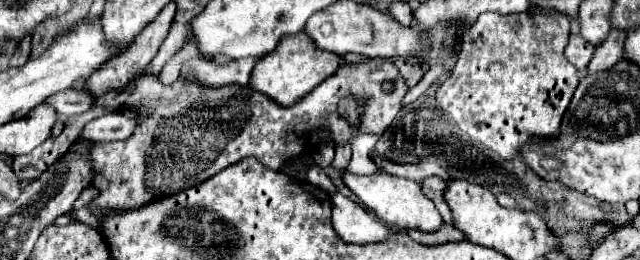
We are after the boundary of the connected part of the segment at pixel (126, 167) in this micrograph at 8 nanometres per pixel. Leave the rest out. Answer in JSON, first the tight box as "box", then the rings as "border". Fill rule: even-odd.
{"box":[90,58,408,214],"border":[[[380,58],[366,60],[360,64],[340,66],[336,74],[320,82],[320,86],[316,86],[312,94],[306,94],[304,100],[298,102],[296,106],[280,106],[278,102],[272,102],[272,98],[268,98],[266,94],[250,90],[250,86],[232,84],[224,88],[202,88],[200,84],[196,86],[192,80],[186,80],[186,78],[178,78],[172,86],[162,86],[156,76],[140,76],[136,90],[126,100],[126,104],[134,106],[134,114],[140,116],[140,122],[134,134],[124,142],[94,144],[90,150],[90,160],[96,170],[94,186],[100,190],[100,196],[90,204],[90,210],[92,214],[102,214],[108,210],[126,210],[126,208],[146,206],[152,200],[188,190],[204,182],[206,178],[212,178],[214,174],[222,172],[224,168],[250,156],[260,160],[264,166],[272,170],[280,170],[286,160],[298,156],[300,152],[306,152],[309,147],[315,148],[320,143],[331,142],[336,147],[339,142],[349,142],[358,134],[382,134],[392,126],[394,118],[398,116],[400,102],[406,92],[408,92],[408,86],[398,74],[398,68],[392,62],[380,62]],[[384,82],[394,84],[392,92],[382,90]],[[348,94],[366,102],[364,112],[361,112],[358,130],[352,130],[346,120],[338,117],[338,100]]]}

